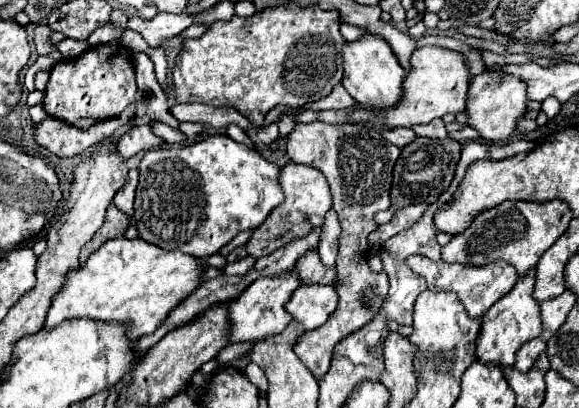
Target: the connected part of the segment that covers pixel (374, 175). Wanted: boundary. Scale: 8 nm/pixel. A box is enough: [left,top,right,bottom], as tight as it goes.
[286,121,400,379]

